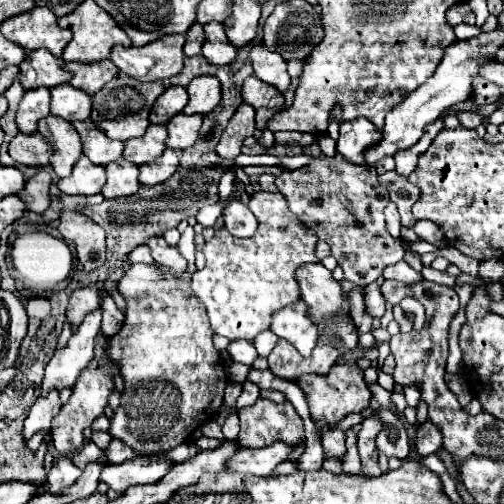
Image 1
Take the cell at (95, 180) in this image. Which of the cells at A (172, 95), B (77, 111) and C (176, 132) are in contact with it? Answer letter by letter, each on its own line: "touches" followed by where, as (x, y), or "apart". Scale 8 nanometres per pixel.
A: apart
B: apart
C: apart

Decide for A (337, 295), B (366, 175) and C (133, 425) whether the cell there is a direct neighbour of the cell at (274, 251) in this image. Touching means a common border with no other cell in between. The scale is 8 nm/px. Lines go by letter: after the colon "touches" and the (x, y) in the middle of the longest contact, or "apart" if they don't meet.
A: touches (296, 276)
B: touches (296, 215)
C: touches (200, 302)

